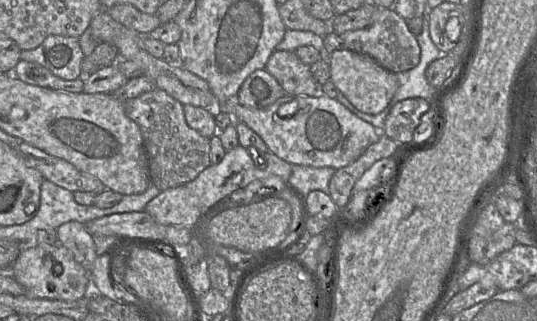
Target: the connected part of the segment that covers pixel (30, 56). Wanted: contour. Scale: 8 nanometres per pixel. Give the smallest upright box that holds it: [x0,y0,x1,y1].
[20,35,83,80]

